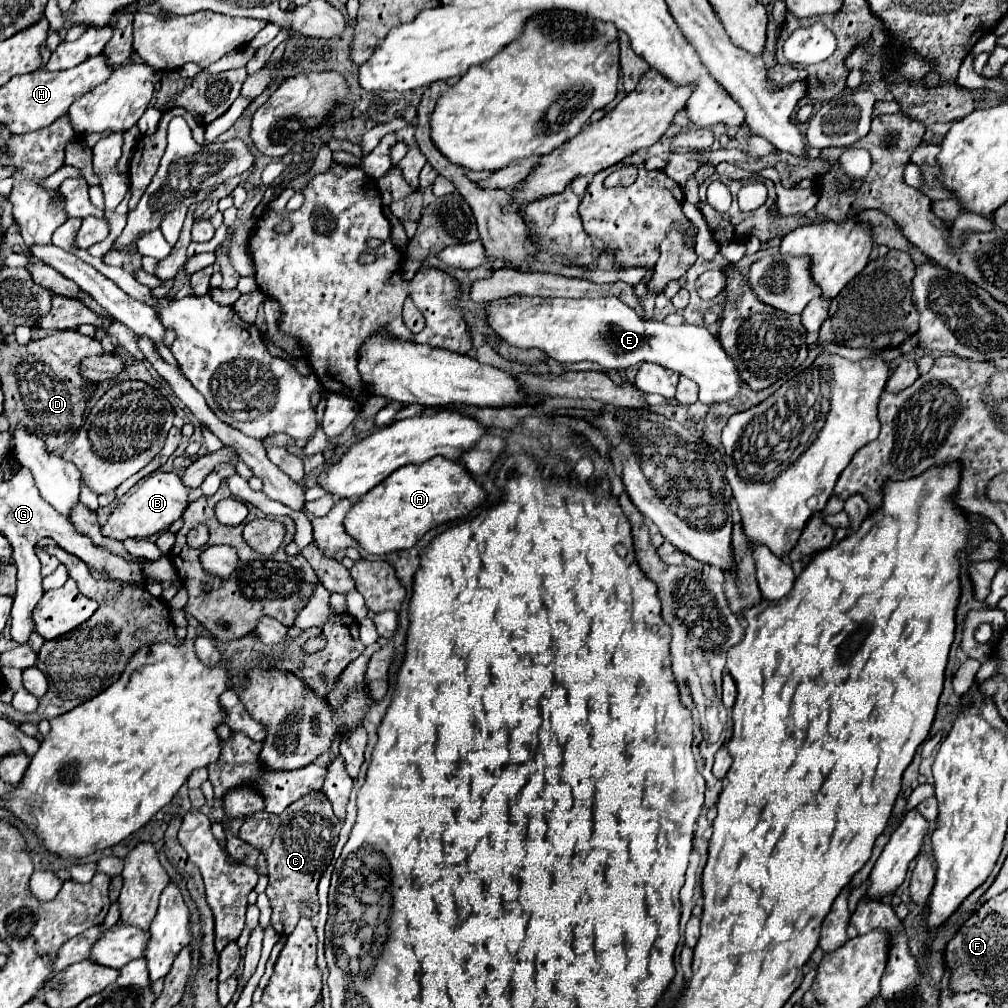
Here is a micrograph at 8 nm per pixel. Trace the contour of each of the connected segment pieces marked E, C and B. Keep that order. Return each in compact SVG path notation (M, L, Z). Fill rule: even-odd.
M520 295L484 303L482 313L488 317L490 327L508 343L522 349L544 349L562 363L594 361L604 369L626 369L642 361L658 363L696 381L702 403L732 401L744 385L732 357L706 327L688 323L670 327L658 321L644 321L620 297L544 299Z
M310 793L294 801L282 815L254 813L244 819L240 829L240 839L258 847L268 863L268 887L266 895L272 903L272 927L278 935L290 935L300 917L314 917L320 909L318 905L318 877L330 865L334 845L338 843L340 821L330 809L324 793ZM262 821L266 825L262 827Z
M156 471L156 473L148 475L146 479L142 479L130 491L130 495L114 509L108 523L102 525L102 533L106 537L122 541L128 537L142 539L142 537L154 535L158 531L166 531L176 519L180 519L184 515L184 511L190 503L188 495L190 495L190 489L186 489L186 485L182 485L182 477L176 471L170 471L170 473Z

